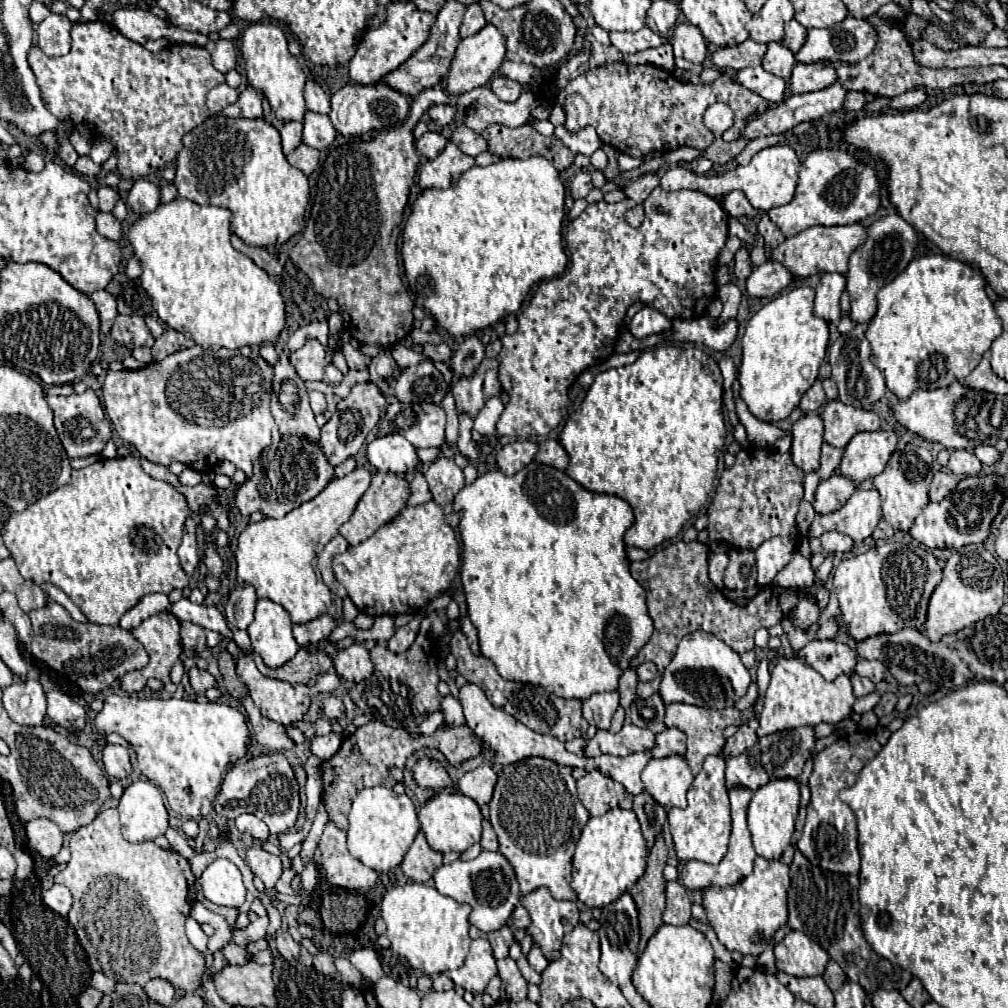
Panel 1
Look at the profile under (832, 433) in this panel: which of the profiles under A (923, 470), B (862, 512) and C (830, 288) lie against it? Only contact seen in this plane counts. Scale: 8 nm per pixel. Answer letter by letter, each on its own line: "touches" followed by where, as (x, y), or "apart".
A: apart
B: apart
C: apart

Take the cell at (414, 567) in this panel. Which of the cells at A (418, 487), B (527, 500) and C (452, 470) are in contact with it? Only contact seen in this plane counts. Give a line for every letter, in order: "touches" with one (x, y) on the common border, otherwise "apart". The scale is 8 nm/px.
A: touches (419, 504)
B: touches (459, 554)
C: touches (439, 506)

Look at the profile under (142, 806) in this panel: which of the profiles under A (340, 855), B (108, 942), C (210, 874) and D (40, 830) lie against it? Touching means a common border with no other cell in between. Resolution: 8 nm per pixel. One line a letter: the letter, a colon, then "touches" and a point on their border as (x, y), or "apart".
A: apart
B: touches (123, 836)
C: apart
D: apart

